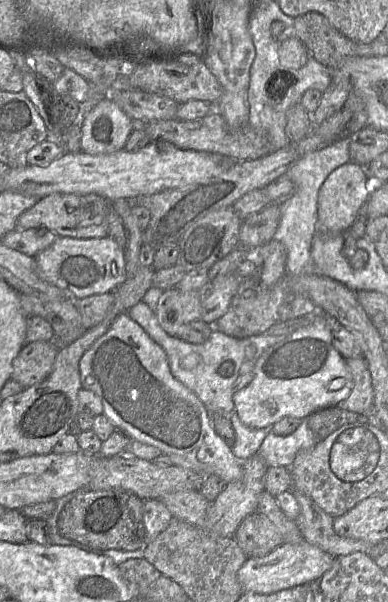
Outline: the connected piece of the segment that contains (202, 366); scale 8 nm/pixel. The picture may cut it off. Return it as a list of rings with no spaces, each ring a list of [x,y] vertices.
[[[156,287],[149,288],[143,299],[127,312],[165,350],[171,374],[202,401],[210,414],[225,415],[230,421],[235,433],[235,442],[231,446],[232,453],[240,461],[245,461],[257,453],[269,429],[254,429],[244,425],[234,411],[233,395],[252,381],[255,364],[262,353],[294,333],[294,330],[277,337],[262,333],[246,338],[234,338],[213,329],[204,343],[188,343],[178,336],[167,334],[158,322],[154,310],[163,292]]]

